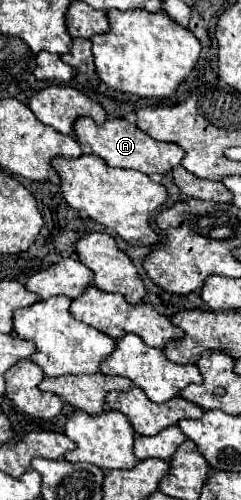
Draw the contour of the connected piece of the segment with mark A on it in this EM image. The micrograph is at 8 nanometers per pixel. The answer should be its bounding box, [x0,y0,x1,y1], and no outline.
[73,118,183,176]

